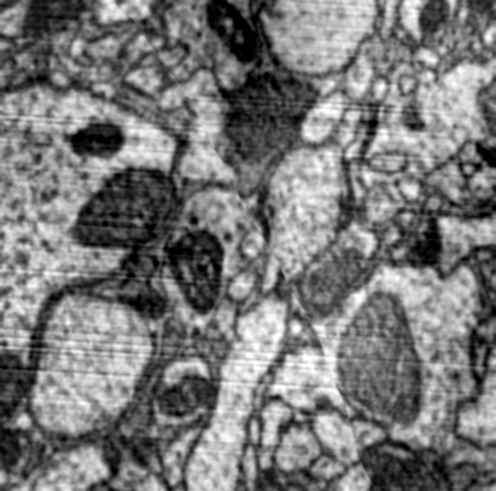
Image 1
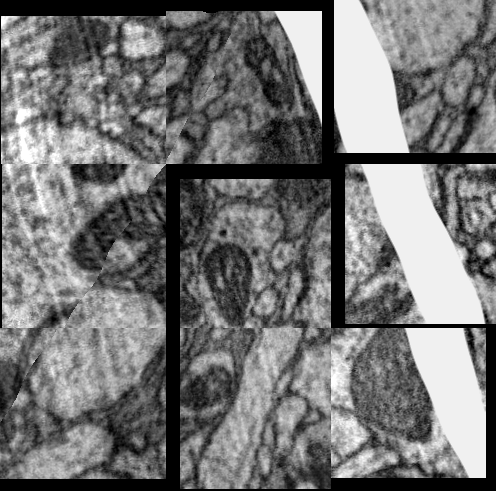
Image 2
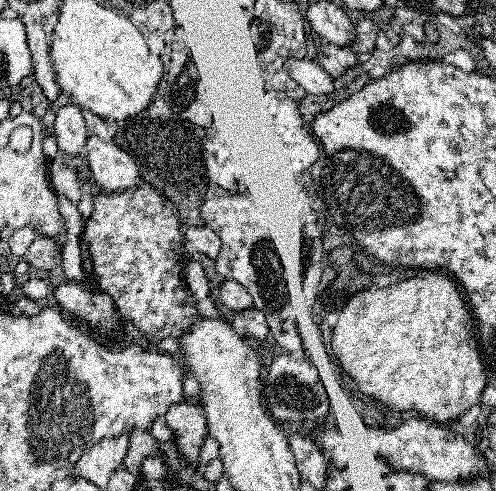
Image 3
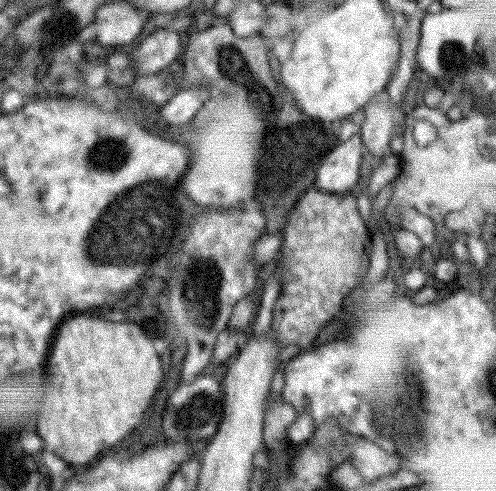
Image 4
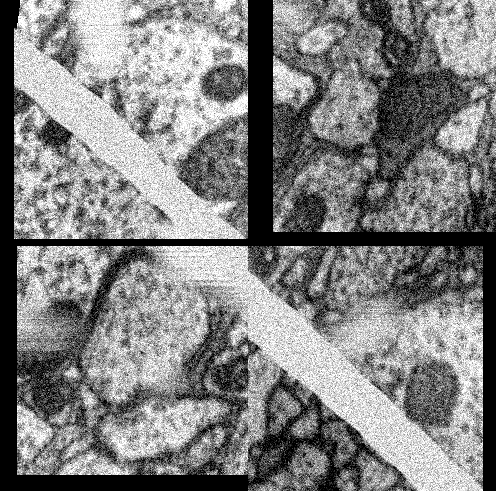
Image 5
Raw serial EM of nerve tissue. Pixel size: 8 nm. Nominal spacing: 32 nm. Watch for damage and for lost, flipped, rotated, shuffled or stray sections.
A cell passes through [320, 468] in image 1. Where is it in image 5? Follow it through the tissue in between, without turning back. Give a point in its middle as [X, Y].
[345, 483]

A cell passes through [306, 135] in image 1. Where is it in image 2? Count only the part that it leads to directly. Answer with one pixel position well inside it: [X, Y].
[413, 125]

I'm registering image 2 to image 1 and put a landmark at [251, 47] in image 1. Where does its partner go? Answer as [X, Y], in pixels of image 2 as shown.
[283, 89]

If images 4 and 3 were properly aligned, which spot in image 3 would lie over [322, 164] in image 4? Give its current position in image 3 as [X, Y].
[131, 161]

